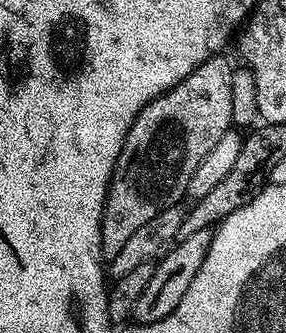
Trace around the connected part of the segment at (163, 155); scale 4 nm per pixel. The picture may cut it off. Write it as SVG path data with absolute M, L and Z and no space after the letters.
M226 55L209 57L188 79L176 83L167 93L152 99L137 115L126 136L124 147L118 156L118 166L110 176L106 192L106 206L102 212L102 256L109 259L124 247L124 242L148 219L156 216L175 199L182 197L186 184L192 179L192 171L200 167L200 159L212 151L212 146L232 127L232 75L235 66Z

